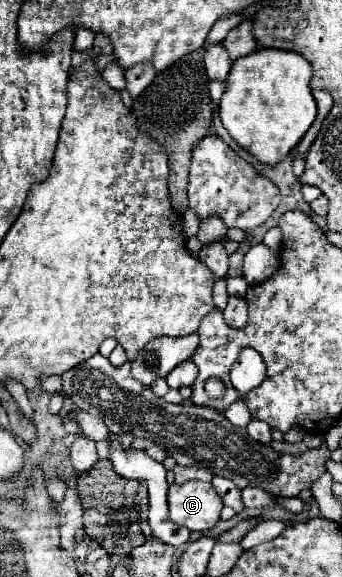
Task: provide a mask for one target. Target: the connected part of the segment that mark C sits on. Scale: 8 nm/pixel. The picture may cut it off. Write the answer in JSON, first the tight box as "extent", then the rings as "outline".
{"extent":[168,480,222,530],"outline":[[[190,480],[168,490],[170,520],[188,530],[210,530],[220,520],[222,500],[210,482]]]}

